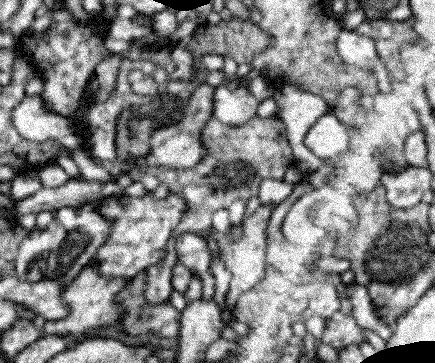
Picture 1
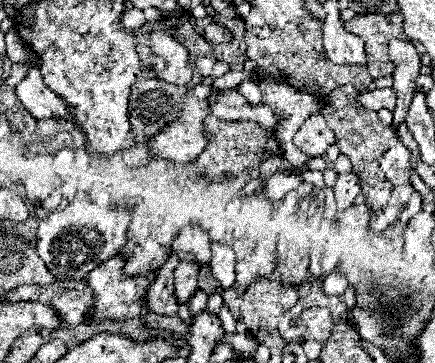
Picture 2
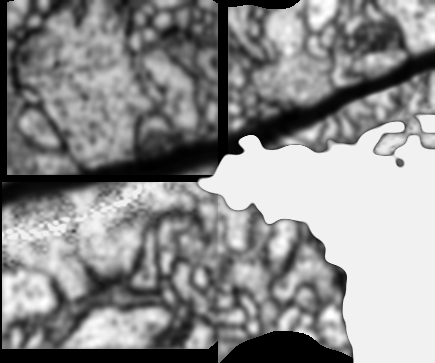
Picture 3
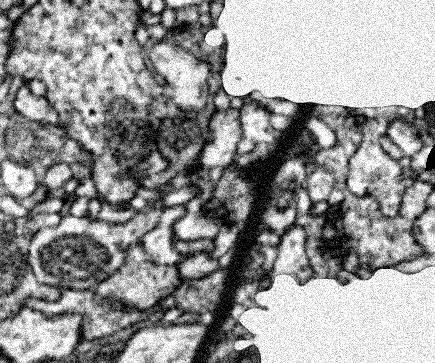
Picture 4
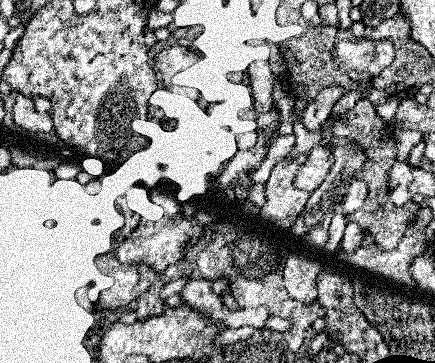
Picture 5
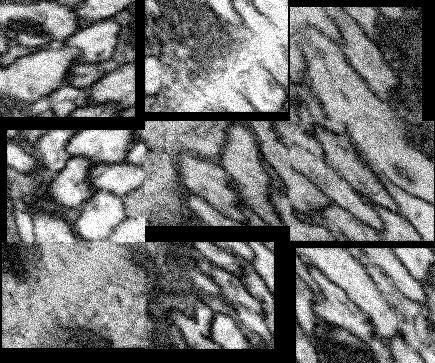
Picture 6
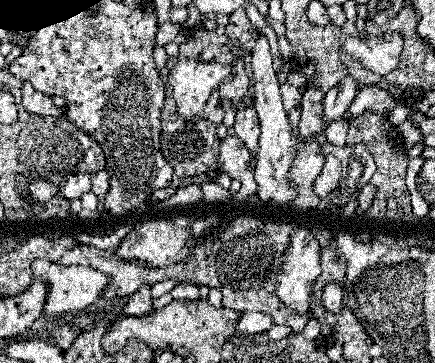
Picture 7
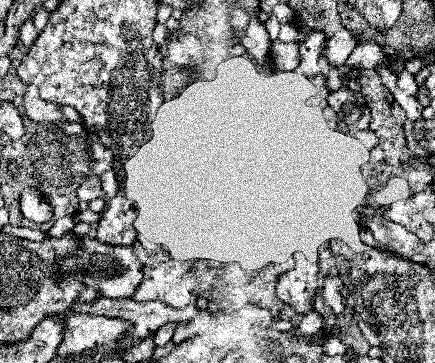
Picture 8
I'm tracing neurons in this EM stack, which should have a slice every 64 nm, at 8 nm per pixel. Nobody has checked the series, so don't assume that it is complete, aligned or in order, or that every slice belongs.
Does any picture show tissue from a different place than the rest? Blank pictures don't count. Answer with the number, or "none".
6

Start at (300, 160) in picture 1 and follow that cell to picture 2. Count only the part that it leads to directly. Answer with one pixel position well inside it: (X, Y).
(294, 107)

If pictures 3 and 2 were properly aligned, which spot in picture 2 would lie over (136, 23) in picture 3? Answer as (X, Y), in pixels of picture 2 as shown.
(139, 2)

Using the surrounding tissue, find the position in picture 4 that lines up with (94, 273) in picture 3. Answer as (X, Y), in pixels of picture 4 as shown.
(102, 317)

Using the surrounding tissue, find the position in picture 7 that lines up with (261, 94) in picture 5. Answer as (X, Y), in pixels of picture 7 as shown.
(269, 103)

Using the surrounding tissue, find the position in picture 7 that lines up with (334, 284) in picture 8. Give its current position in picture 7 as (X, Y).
(338, 283)

